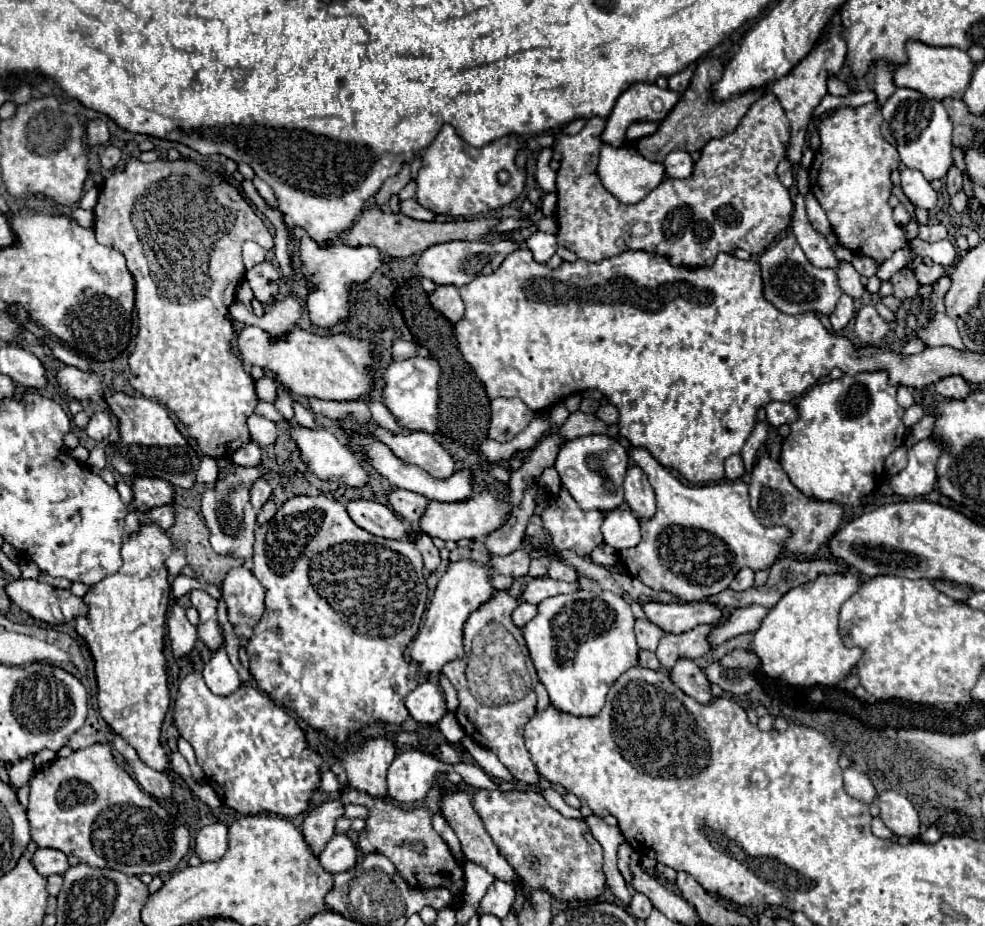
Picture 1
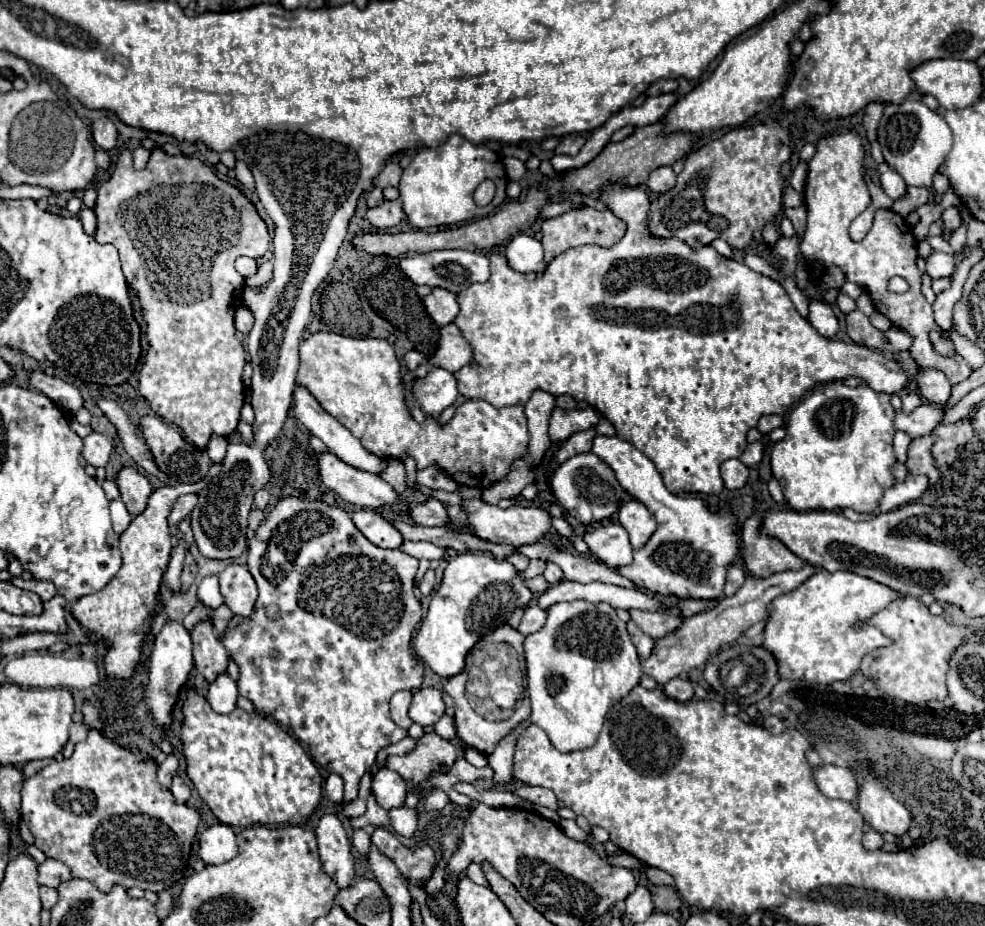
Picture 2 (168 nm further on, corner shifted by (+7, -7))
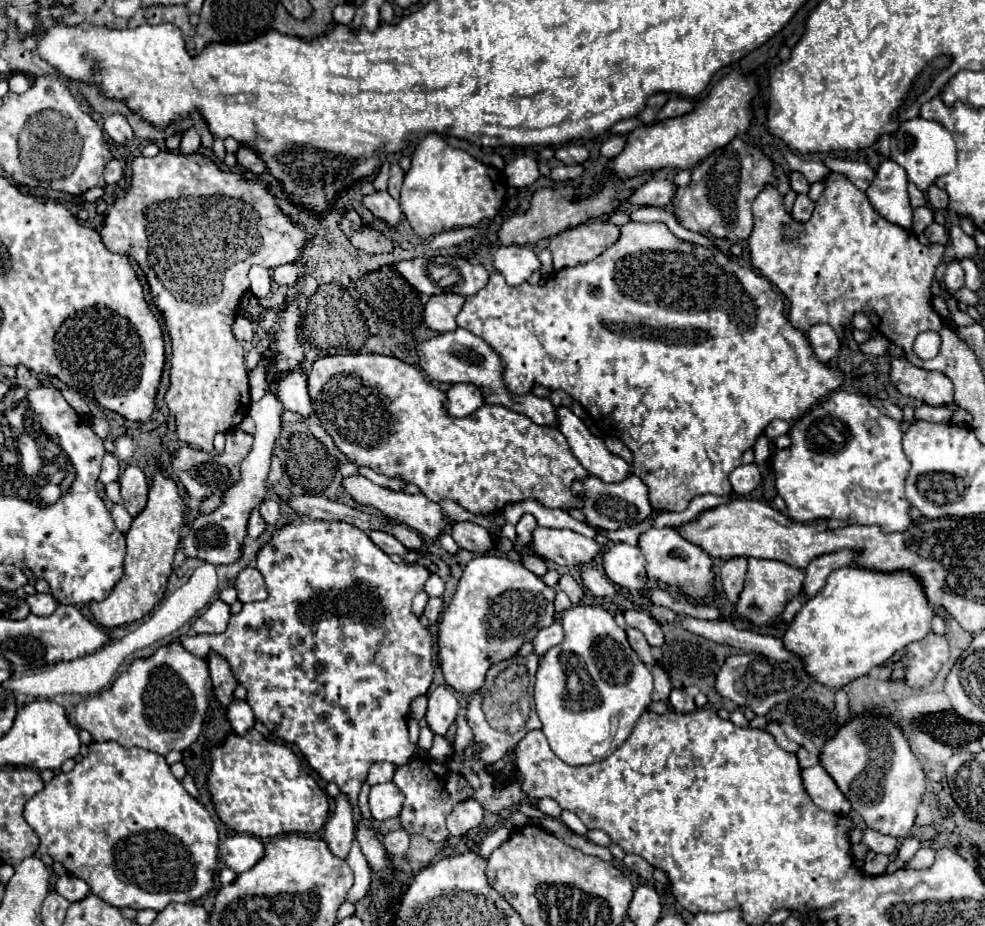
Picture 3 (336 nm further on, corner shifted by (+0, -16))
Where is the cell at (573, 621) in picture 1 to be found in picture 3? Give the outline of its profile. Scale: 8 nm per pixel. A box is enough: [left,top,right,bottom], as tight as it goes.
[535,604,653,766]

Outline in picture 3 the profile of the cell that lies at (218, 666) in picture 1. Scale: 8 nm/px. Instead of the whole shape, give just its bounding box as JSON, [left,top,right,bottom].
[227,700,255,736]

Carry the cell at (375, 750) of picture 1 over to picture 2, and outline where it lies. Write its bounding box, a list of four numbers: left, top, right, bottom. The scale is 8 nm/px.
[388,807,418,837]

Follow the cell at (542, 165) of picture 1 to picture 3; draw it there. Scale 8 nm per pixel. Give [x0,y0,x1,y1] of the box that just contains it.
[503,156,539,188]

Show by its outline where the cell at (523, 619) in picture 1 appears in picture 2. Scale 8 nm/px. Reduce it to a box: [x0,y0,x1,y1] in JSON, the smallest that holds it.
[518,605,546,635]

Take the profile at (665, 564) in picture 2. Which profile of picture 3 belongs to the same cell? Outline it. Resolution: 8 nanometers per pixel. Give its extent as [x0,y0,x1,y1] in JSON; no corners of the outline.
[555,406,631,482]

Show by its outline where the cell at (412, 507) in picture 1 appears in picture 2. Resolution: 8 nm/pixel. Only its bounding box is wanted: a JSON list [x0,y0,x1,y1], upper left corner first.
[408,499,448,527]

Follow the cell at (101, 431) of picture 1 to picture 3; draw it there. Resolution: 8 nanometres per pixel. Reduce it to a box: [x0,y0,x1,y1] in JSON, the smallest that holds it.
[99,454,119,484]

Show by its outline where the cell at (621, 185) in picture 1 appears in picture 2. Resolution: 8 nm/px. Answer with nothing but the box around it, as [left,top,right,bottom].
[454,183,910,495]

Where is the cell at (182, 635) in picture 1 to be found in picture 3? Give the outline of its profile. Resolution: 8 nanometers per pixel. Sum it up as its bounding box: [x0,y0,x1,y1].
[75,642,209,756]

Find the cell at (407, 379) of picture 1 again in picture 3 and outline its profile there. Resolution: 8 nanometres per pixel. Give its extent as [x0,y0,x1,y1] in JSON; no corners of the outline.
[445,384,485,418]

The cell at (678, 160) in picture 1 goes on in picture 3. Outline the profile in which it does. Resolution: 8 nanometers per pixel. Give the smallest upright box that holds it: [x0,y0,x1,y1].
[627,180,675,206]

